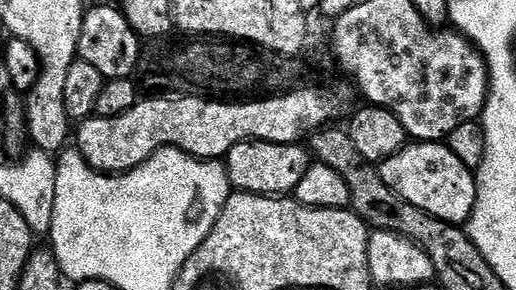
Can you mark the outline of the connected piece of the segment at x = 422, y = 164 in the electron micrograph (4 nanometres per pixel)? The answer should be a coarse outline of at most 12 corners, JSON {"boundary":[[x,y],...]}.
{"boundary":[[409,142],[380,161],[410,206],[467,225],[476,173],[447,143]]}

